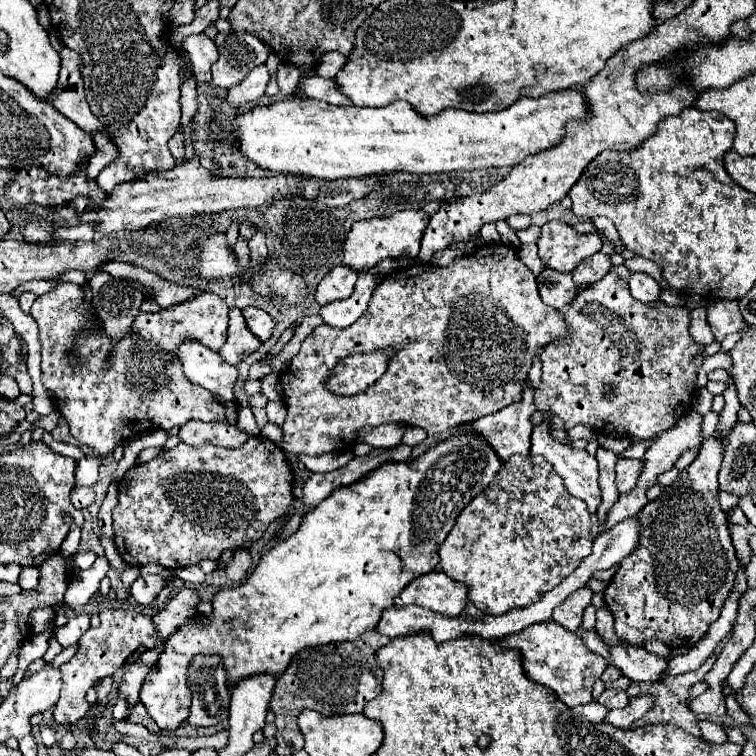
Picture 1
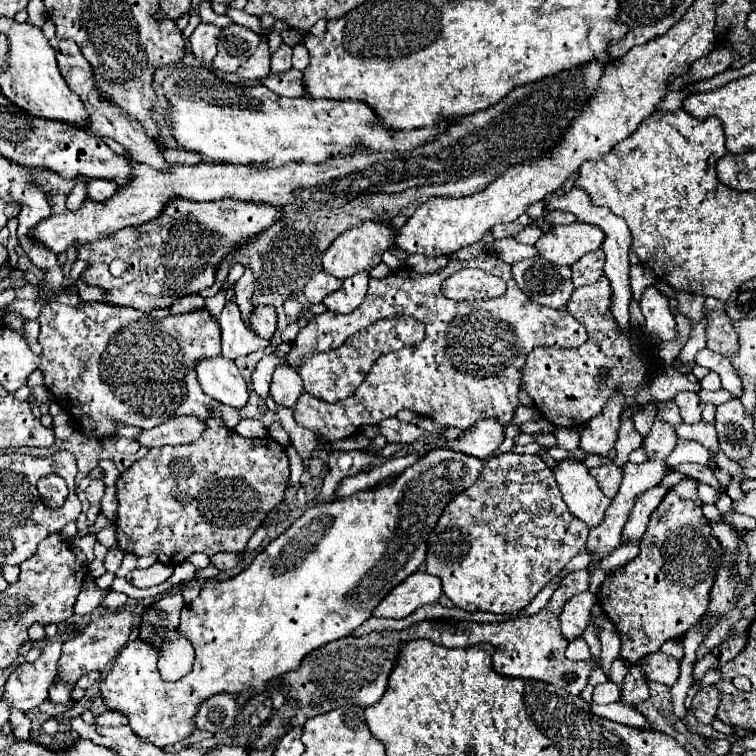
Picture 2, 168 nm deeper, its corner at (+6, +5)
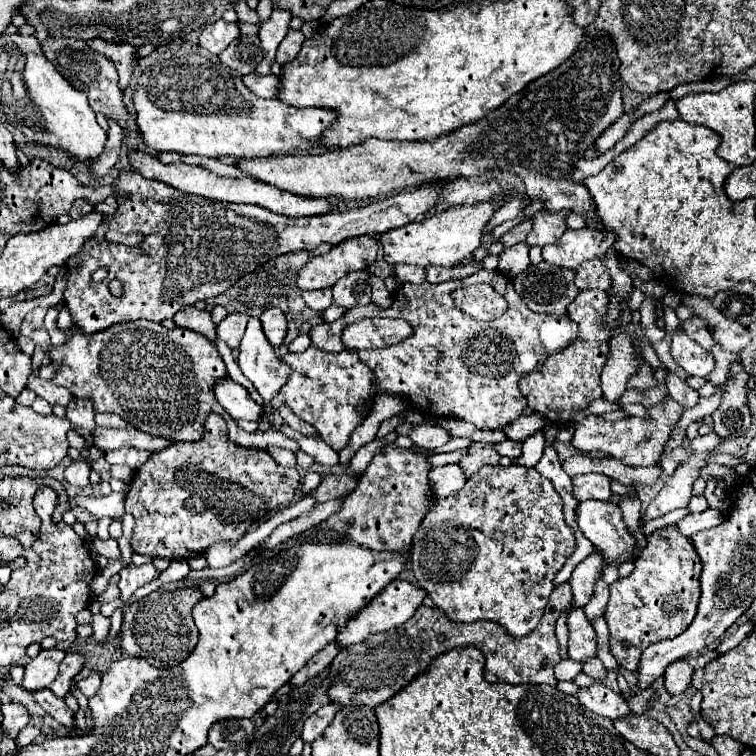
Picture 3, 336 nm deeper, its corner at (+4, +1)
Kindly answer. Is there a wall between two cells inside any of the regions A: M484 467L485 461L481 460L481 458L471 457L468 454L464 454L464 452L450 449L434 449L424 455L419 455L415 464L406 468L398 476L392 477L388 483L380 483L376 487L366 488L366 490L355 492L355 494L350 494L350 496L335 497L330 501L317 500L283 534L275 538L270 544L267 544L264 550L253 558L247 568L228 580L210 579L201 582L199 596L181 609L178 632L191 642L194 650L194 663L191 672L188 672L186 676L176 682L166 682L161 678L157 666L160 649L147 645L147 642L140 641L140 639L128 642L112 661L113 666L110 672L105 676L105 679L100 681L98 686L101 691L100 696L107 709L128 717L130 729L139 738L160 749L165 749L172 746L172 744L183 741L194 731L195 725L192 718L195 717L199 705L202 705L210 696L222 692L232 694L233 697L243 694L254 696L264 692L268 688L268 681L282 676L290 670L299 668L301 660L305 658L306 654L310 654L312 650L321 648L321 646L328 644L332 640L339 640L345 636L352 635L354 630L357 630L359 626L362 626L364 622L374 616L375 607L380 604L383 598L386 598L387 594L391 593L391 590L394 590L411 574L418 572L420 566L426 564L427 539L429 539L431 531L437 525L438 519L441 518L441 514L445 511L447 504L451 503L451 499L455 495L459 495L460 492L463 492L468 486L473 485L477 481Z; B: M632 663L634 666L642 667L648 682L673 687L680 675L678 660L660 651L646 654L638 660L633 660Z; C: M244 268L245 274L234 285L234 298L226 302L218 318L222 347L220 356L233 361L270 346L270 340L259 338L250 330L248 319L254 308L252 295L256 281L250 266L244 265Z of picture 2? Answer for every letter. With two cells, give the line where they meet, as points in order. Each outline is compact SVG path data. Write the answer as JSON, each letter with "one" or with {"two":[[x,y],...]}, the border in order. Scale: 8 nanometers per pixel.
{"A":"one","B":"one","C":{"two":[[233,298],[238,305],[243,321],[248,326]]}}

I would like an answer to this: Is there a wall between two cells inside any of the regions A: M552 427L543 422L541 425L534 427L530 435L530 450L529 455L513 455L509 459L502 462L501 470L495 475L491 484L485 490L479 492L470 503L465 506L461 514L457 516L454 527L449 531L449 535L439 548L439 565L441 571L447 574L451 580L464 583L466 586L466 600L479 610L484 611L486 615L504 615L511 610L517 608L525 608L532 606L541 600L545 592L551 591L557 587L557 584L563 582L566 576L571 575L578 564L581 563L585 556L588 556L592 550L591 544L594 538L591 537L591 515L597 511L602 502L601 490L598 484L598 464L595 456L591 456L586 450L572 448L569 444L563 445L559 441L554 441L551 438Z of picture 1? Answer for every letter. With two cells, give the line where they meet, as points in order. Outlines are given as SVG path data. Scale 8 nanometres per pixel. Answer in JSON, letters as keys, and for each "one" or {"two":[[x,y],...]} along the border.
{"A":{"two":[[529,454],[543,457],[560,478],[565,490],[579,498],[590,515]]}}

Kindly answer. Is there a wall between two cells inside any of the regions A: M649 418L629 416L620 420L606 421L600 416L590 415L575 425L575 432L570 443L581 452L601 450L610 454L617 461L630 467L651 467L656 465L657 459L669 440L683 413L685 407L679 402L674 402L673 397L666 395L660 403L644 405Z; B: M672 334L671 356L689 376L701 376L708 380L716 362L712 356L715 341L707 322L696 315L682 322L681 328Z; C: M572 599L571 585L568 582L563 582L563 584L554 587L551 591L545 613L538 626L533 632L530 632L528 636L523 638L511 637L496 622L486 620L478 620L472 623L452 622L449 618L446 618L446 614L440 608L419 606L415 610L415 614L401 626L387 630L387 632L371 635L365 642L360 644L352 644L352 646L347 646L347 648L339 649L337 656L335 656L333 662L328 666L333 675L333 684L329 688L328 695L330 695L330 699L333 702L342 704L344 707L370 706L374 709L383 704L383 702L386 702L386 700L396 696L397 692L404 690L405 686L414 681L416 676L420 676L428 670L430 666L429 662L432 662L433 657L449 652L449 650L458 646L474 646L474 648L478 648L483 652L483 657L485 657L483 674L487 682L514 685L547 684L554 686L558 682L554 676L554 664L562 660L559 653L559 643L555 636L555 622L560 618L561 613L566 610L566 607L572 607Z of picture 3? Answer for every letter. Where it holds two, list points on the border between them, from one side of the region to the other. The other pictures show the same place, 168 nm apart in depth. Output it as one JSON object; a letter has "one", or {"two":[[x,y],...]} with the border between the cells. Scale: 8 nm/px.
{"A":"one","B":{"two":[[681,327],[693,340],[711,353]]},"C":"one"}

